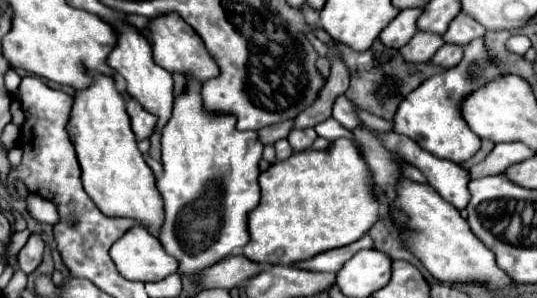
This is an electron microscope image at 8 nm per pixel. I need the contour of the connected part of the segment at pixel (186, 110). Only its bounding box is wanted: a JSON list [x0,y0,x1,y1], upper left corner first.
[156,76,262,274]

